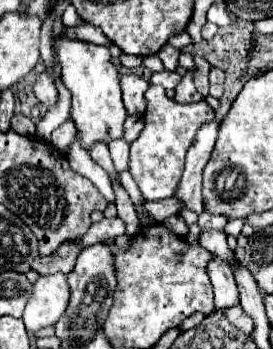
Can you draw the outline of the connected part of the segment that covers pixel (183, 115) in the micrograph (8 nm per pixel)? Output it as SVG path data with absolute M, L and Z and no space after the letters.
M151 84L149 90L145 92L145 98L147 98L147 110L143 116L145 128L139 134L139 138L131 144L131 174L145 200L161 200L175 194L181 182L185 154L197 130L203 126L203 122L211 122L215 114L207 102L197 102L187 106L179 106L177 102L171 102L163 86Z

